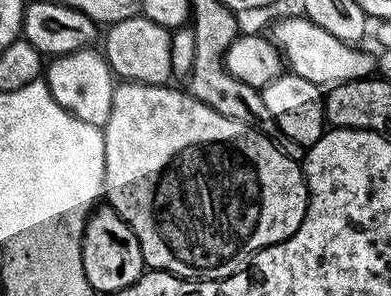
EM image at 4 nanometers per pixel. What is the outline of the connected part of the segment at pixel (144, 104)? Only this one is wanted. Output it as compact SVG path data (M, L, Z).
M121 81L114 86L111 117L103 129L105 132L105 190L103 195L108 206L116 209L119 217L123 217L125 224L135 233L139 241L139 249L145 258L146 268L166 271L184 279L226 279L242 270L257 251L281 243L297 232L309 204L309 188L305 185L305 177L298 160L285 156L273 144L273 140L261 134L260 131L256 131L254 127L223 117L223 113L215 113L215 109L203 105L203 101L199 101L184 90L181 91L176 91L173 85L156 83Z

